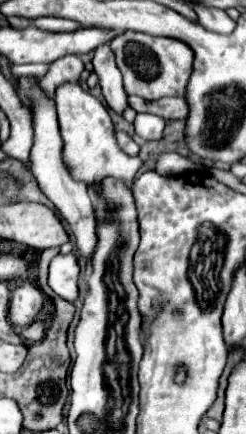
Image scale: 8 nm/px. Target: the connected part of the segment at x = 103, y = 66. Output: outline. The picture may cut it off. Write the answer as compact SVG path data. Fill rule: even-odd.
M110 42L96 48L92 64L94 64L94 72L100 78L100 86L108 106L118 114L122 114L122 110L128 108L128 100L126 100L128 96L122 88L122 74L116 66L116 58L114 58L114 52L110 50Z

